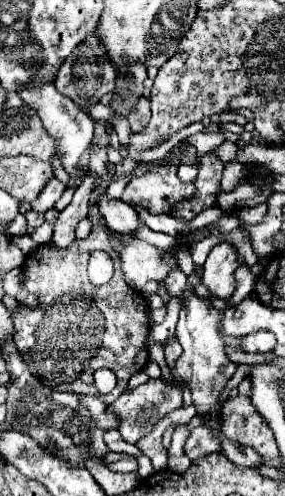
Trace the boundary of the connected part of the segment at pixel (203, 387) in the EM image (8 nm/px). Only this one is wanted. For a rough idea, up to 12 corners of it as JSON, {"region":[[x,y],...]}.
{"region":[[174,267],[164,279],[182,297],[176,361],[198,413],[218,429],[218,395],[236,371],[220,335],[222,311],[188,289]]}

